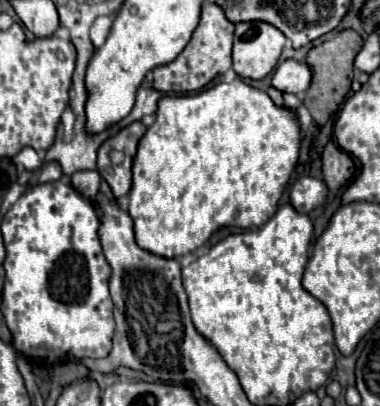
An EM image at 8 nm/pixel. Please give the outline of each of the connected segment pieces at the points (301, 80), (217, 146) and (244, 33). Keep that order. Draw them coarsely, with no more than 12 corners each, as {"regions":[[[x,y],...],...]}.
{"regions":[[[282,61],[272,85],[284,93],[306,91],[312,81],[310,65]],[[236,77],[162,97],[128,213],[160,257],[260,227],[298,111]],[[236,23],[234,71],[262,79],[286,37],[270,23]]]}

